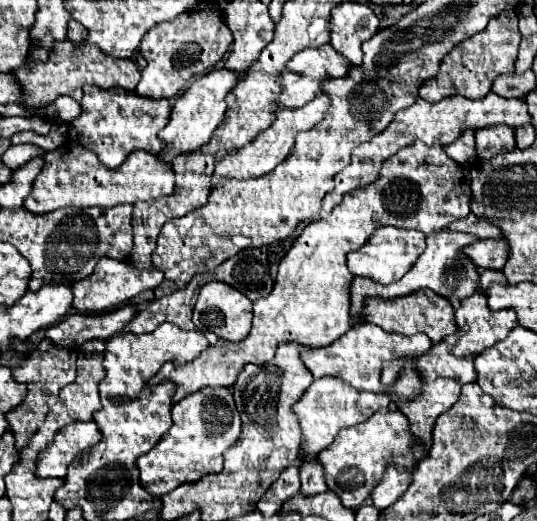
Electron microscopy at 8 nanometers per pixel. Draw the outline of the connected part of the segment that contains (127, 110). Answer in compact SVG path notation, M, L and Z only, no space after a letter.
M83 86L83 92L83 114L69 126L69 142L93 150L99 156L101 164L109 168L121 166L123 160L135 150L151 150L155 154L161 152L163 140L157 134L169 122L171 104L167 98L155 100L139 96L133 90L101 90L97 86Z

